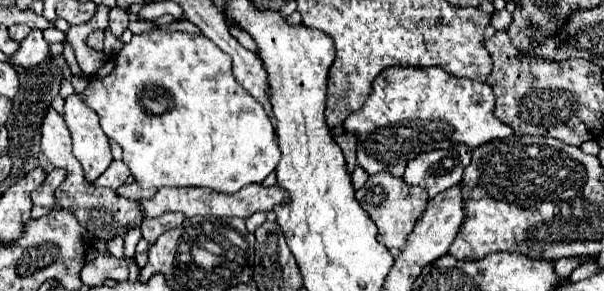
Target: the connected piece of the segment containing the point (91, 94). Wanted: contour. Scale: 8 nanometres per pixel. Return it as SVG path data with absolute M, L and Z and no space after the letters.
M164 30L134 34L130 44L124 44L118 54L88 78L86 90L78 96L100 116L106 136L122 146L122 160L142 188L164 188L192 182L192 186L206 186L216 192L234 194L246 184L262 182L274 172L280 160L274 128L264 108L234 80L230 56L202 34L194 36Z

